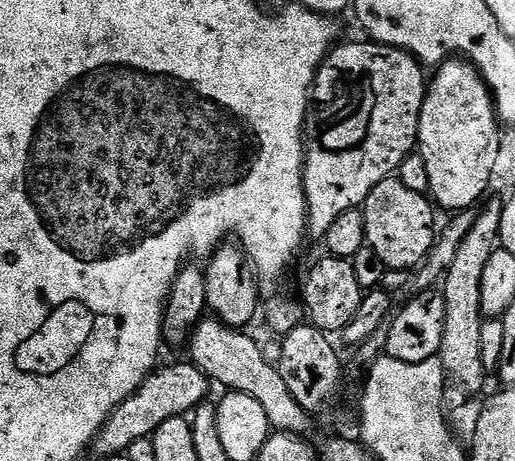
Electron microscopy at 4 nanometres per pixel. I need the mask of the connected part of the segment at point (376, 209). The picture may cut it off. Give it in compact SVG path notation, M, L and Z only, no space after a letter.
M394 176L383 179L375 184L375 188L371 188L363 209L366 243L383 259L386 270L413 272L428 259L433 243L439 237L439 230L433 219L434 203L426 195L411 192L407 184Z

